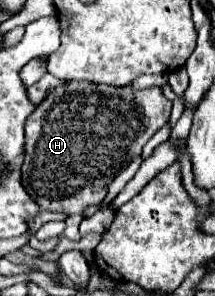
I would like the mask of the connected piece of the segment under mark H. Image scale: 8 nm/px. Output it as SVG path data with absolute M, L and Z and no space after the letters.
M68 80L62 86L50 88L46 98L26 120L26 154L22 164L22 182L32 200L40 208L44 208L36 216L32 216L32 220L28 220L28 230L36 234L40 226L50 220L66 220L68 214L82 214L88 206L100 204L108 194L110 182L134 158L140 156L142 146L168 122L170 110L172 102L162 94L162 88L158 86L134 90L130 86L118 88L110 84L94 84L88 80Z

